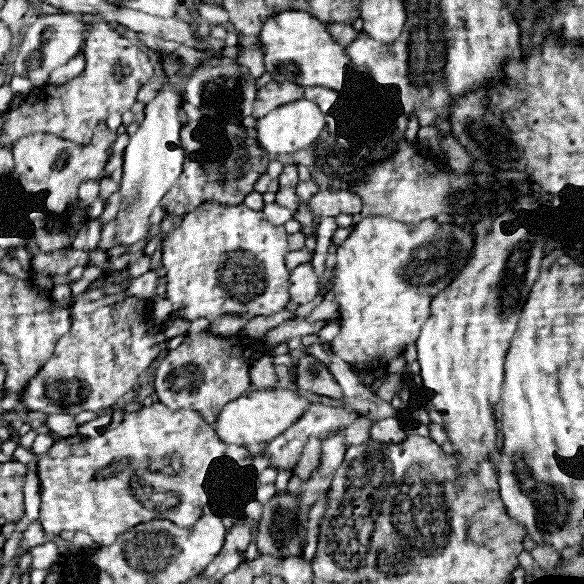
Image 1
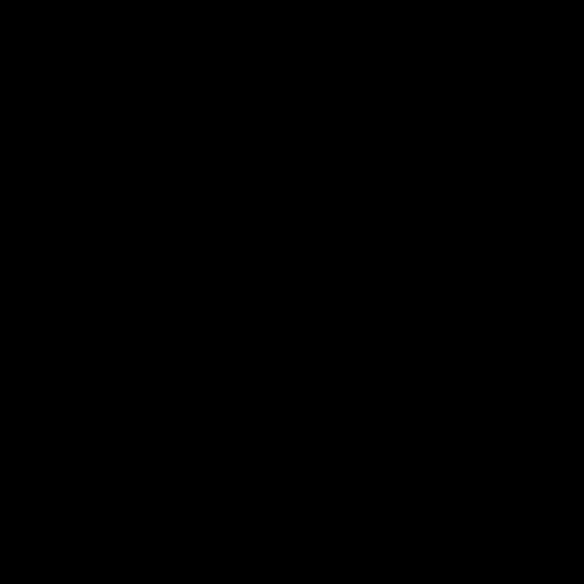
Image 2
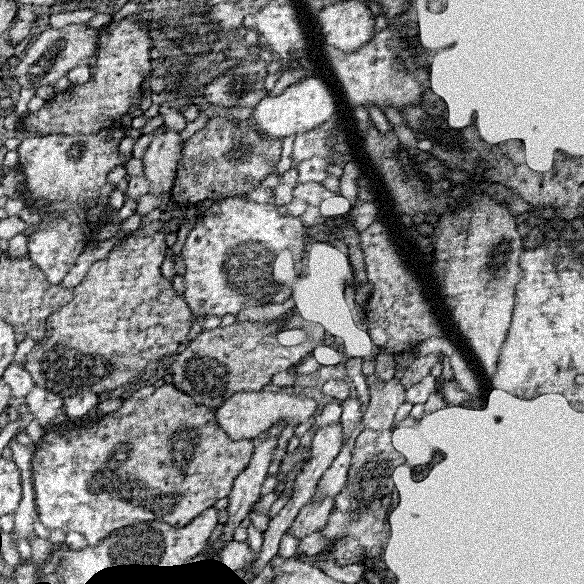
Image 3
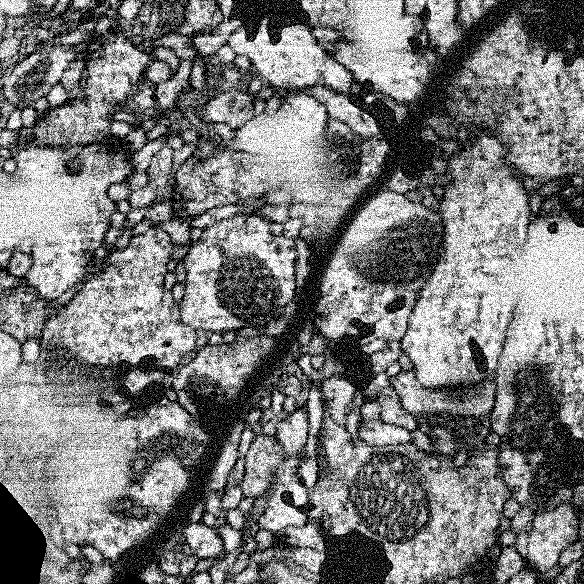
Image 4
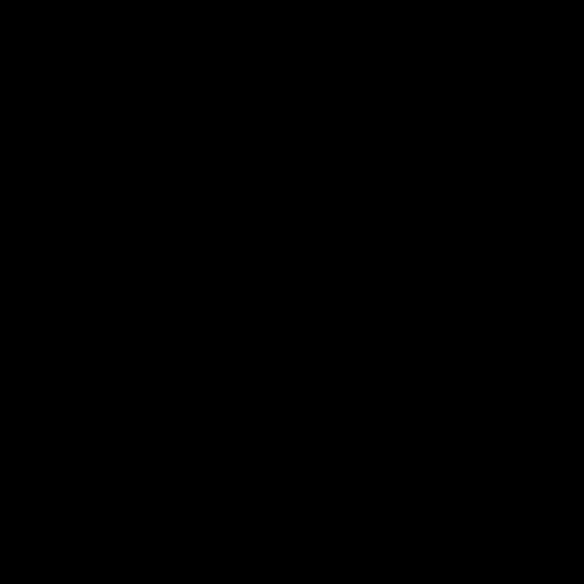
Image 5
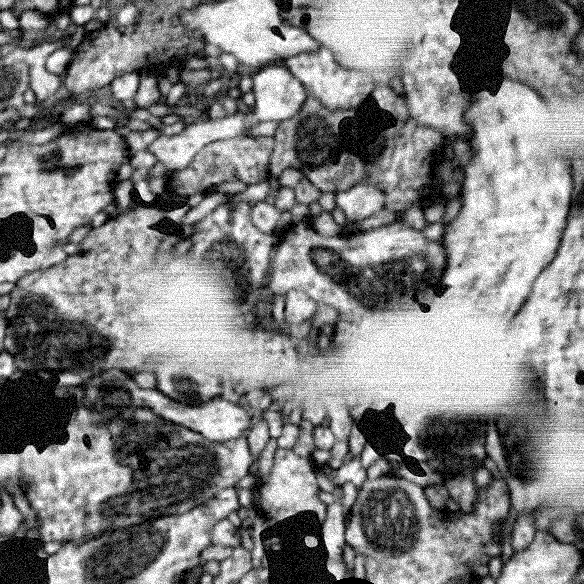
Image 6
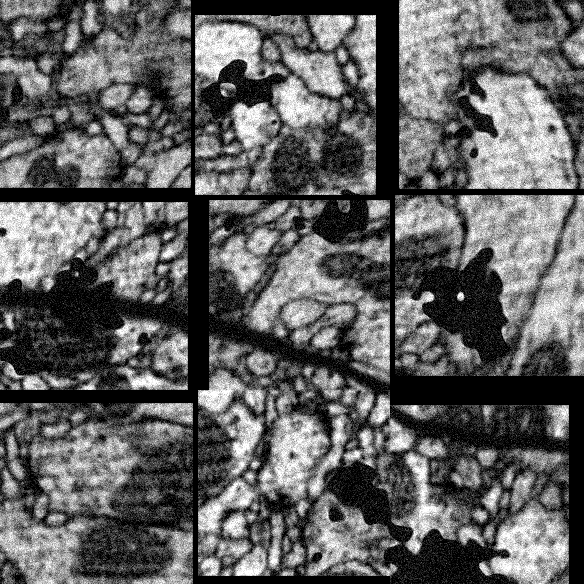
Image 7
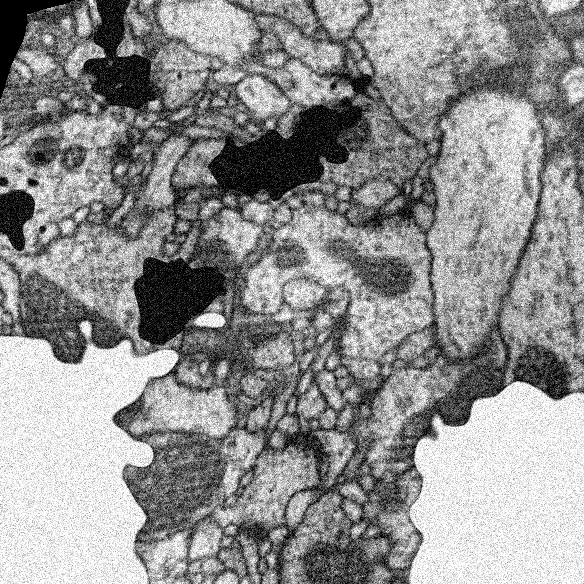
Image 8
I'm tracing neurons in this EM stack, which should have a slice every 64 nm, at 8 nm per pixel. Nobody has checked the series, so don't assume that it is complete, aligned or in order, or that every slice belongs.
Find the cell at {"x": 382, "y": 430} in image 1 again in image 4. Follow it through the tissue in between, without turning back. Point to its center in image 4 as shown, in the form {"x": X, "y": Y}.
{"x": 374, "y": 433}

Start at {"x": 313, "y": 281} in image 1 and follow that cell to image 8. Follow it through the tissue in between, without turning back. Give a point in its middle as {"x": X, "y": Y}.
{"x": 301, "y": 295}

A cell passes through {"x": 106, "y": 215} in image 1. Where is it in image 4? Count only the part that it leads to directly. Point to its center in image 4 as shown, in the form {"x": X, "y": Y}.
{"x": 140, "y": 198}

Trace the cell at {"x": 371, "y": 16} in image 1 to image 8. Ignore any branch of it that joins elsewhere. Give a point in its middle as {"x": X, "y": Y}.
{"x": 339, "y": 7}

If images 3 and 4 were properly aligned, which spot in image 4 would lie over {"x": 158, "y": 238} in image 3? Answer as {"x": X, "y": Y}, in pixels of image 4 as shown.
{"x": 159, "y": 252}

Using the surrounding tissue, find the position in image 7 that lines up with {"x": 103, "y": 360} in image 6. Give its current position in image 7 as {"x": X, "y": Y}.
{"x": 106, "y": 360}

